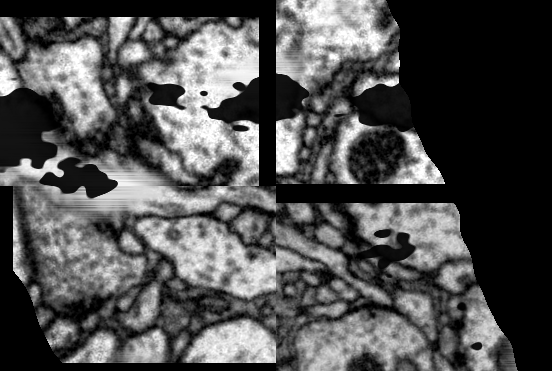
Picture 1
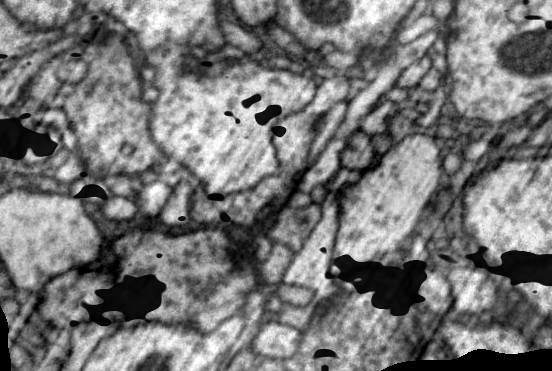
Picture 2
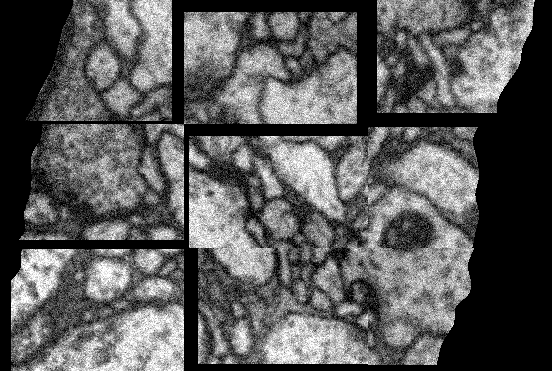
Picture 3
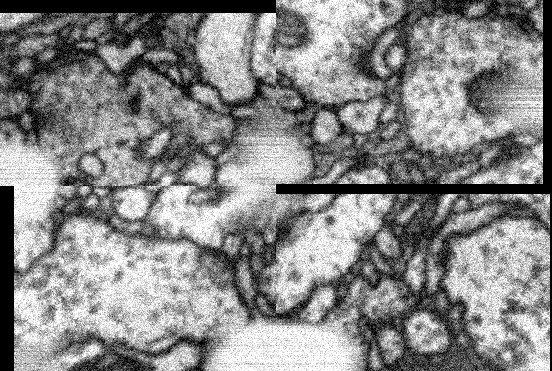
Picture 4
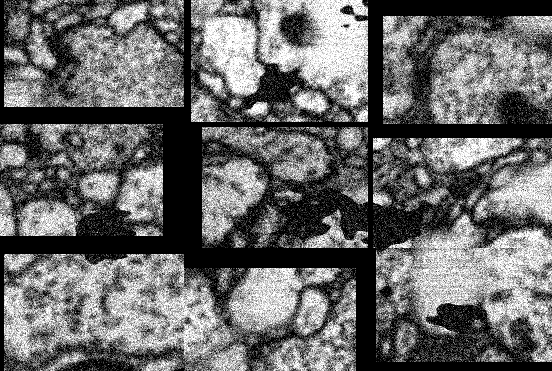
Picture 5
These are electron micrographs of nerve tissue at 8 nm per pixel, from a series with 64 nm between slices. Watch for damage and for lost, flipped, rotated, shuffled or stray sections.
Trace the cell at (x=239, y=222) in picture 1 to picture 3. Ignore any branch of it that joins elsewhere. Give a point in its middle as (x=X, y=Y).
(x=278, y=220)

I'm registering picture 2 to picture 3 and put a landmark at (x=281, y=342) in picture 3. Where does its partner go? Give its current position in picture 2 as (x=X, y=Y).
(x=486, y=104)

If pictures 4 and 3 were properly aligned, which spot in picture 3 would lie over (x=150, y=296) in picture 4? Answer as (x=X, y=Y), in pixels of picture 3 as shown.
(x=190, y=20)

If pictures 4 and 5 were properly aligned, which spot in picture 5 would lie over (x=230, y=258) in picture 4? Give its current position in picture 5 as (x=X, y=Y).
(x=203, y=278)

